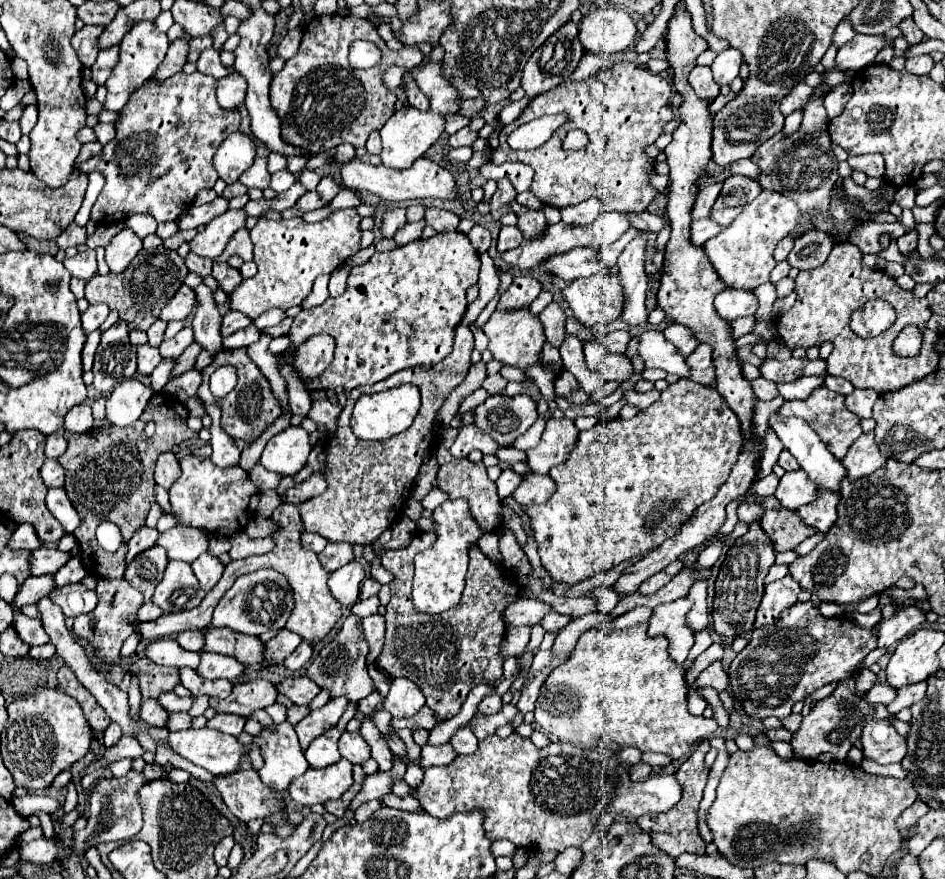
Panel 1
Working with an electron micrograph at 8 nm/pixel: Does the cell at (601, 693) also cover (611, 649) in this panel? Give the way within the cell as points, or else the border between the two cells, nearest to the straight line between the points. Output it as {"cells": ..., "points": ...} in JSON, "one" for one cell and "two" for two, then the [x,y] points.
{"cells":"one","points":[[609,671]]}

